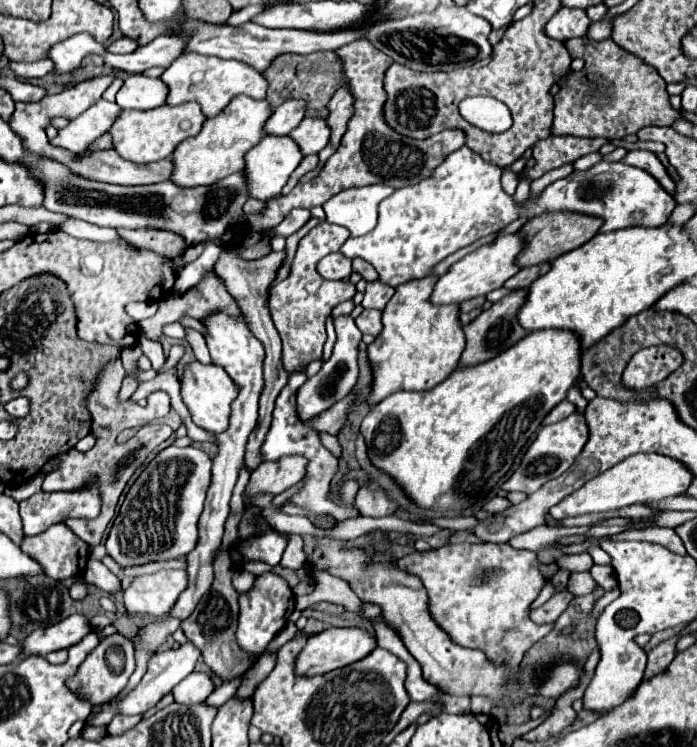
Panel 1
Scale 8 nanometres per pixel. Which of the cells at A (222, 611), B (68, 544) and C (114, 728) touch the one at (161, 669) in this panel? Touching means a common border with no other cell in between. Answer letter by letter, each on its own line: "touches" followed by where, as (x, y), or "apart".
A: touches (195, 646)
B: apart
C: touches (123, 714)

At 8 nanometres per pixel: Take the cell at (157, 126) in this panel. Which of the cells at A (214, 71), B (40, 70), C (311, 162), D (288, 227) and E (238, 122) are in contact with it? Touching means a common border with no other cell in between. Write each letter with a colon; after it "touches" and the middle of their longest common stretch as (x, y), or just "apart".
A: touches (189, 101)
B: apart
C: apart
D: apart
E: touches (189, 137)

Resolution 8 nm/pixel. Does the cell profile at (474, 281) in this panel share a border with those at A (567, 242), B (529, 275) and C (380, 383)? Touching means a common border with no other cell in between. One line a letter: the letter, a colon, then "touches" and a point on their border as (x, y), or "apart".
A: touches (521, 249)
B: touches (511, 276)
C: touches (437, 303)

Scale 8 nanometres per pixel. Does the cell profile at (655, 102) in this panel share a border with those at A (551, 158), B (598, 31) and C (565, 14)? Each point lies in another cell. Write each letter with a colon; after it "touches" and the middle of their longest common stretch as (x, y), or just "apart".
A: touches (580, 136)
B: touches (596, 41)
C: touches (575, 37)

